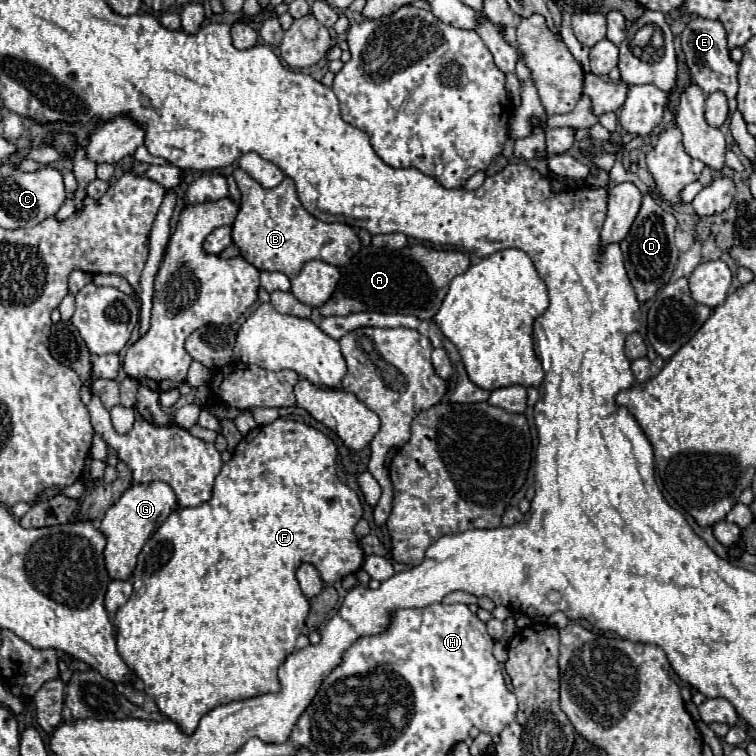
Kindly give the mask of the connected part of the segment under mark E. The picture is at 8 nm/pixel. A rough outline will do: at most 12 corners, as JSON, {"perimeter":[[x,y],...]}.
{"perimeter":[[696,17],[680,35],[706,93],[736,97],[738,65],[722,23]]}

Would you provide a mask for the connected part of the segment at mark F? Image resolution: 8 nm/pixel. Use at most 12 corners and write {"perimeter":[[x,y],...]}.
{"perimeter":[[252,429],[150,537],[118,653],[184,733],[360,571],[334,441]]}

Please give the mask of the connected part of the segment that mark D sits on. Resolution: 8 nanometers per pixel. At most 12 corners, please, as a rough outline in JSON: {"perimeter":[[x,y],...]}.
{"perimeter":[[646,195],[620,243],[640,303],[678,261],[676,219]]}

